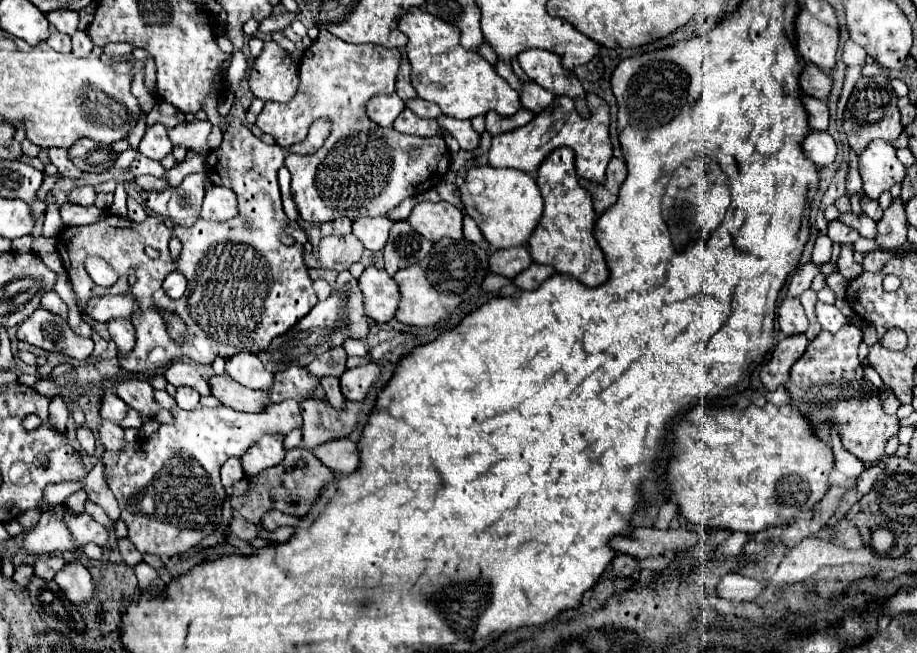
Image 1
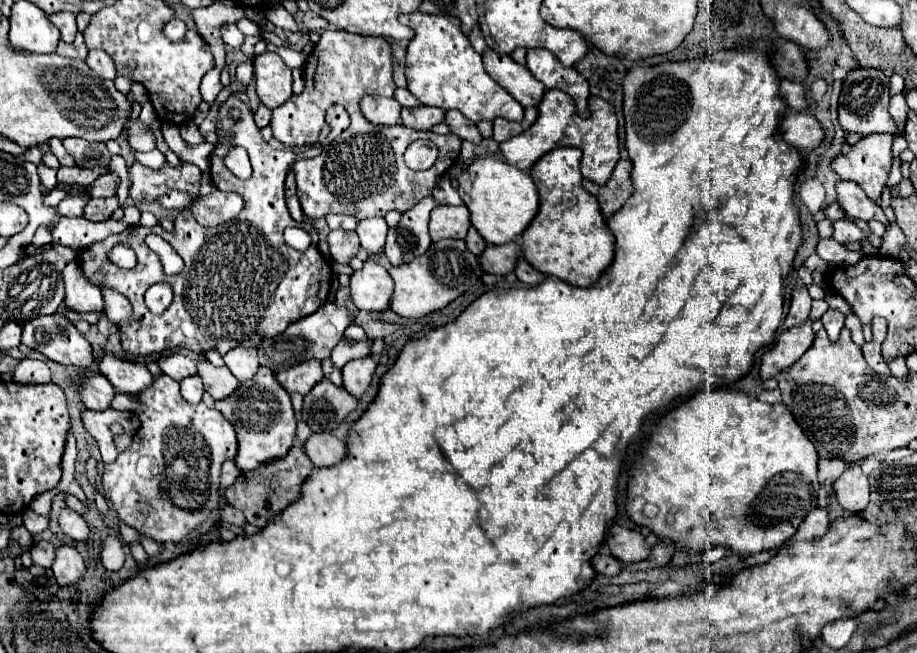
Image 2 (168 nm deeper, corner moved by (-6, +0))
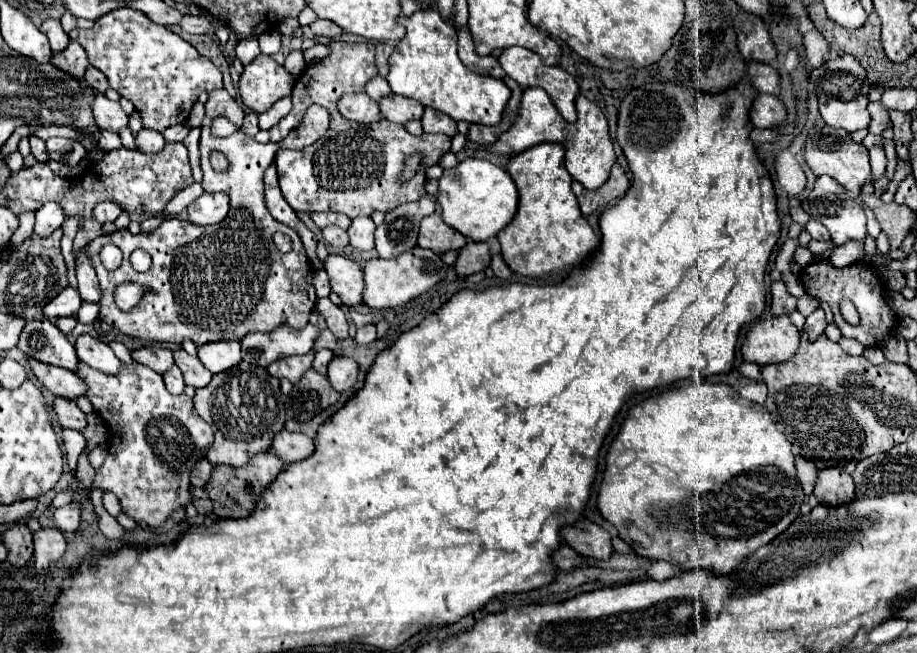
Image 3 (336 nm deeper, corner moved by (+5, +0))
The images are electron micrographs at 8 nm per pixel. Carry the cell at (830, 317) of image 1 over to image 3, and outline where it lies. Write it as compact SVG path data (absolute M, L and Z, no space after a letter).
M819 307L817 311L813 311L813 313L807 317L803 331L809 335L809 341L815 341L819 335L823 335L825 327L827 327L827 321L825 321L825 313L823 313L823 309Z

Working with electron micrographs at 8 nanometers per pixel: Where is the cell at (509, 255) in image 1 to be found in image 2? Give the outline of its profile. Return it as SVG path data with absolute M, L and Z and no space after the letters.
M518 243L506 245L488 245L480 255L480 263L486 273L506 275L516 269L516 261L522 255L522 247Z

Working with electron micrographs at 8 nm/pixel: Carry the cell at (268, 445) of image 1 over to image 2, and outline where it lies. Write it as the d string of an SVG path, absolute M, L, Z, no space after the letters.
M260 367L258 375L250 383L242 383L232 397L226 401L216 401L216 409L226 413L230 423L236 427L238 455L234 461L240 471L254 471L266 461L282 459L294 445L296 417L292 411L290 395L278 385L274 373L266 367Z

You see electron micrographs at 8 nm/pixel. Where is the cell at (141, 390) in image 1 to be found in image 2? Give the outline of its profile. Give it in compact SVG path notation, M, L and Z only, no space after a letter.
M104 355L100 361L100 371L106 379L120 391L128 395L138 395L152 385L152 375L146 365L122 361L114 355Z

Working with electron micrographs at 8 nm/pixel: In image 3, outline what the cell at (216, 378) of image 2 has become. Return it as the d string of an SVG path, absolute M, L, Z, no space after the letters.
M175 345L173 347L173 359L175 359L175 365L181 369L181 373L185 377L185 385L191 385L195 389L209 385L213 373L209 369L205 369L203 363L197 357L187 355L181 347Z

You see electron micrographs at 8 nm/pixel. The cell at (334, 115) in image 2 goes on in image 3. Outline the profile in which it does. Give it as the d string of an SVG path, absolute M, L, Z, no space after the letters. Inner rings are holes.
M211 91L209 93L209 101L205 103L205 119L201 125L201 141L199 141L199 149L201 149L201 169L203 169L203 189L207 193L224 192L231 197L231 209L229 215L211 227L197 227L197 225L189 225L189 221L181 221L175 217L165 219L155 231L151 233L139 233L139 235L131 235L127 229L125 231L115 231L111 235L101 235L97 239L93 239L87 247L89 247L89 257L97 269L97 277L101 283L101 291L103 297L99 301L101 305L101 313L99 319L103 323L109 323L113 329L121 331L123 335L129 337L139 337L139 339L149 339L149 341L165 341L165 343L181 343L185 337L191 339L195 345L205 345L211 341L221 341L221 339L243 339L247 333L253 331L273 331L279 325L289 325L291 329L303 329L309 321L309 315L315 307L315 289L313 289L313 271L309 267L303 243L299 239L299 235L289 229L287 225L277 223L265 203L263 203L263 173L265 169L275 161L275 153L279 147L289 147L289 149L303 149L311 143L315 143L319 137L325 135L325 131L329 129L329 113L319 107L319 105L311 105L307 109L307 113L303 115L303 123L299 123L299 127L295 131L291 131L291 135L281 141L281 143L267 143L261 145L257 143L253 137L247 137L241 131L241 123L243 123L243 109L237 105L237 101L225 91ZM215 117L227 117L237 131L229 137L213 137L211 135L211 123ZM219 151L227 157L229 167L223 173L217 173L211 167L211 153ZM281 231L285 235L291 237L293 241L293 251L289 253L281 253L277 251L277 247L273 245L273 233ZM113 243L123 251L123 261L115 271L109 271L103 267L101 259L99 259L99 251L103 249L103 245ZM133 249L143 249L151 255L151 269L147 273L137 273L131 263L129 263L129 255ZM125 281L133 281L133 283L141 283L145 287L149 287L149 291L143 295L141 303L137 307L133 307L131 311L121 311L115 301L113 301L113 291L117 285L125 283Z

